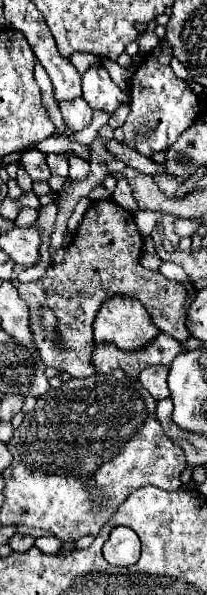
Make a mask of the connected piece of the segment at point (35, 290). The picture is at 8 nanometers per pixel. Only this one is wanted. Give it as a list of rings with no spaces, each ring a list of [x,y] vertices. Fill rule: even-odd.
[[[111,199],[93,201],[85,211],[85,217],[73,237],[73,243],[67,247],[63,263],[51,265],[41,279],[31,283],[21,283],[17,287],[19,297],[31,309],[31,329],[35,345],[47,367],[67,371],[73,377],[91,377],[97,373],[95,367],[91,365],[91,353],[95,347],[93,321],[103,301],[117,295],[135,297],[137,301],[141,301],[161,333],[171,335],[181,343],[189,339],[189,331],[185,327],[185,309],[183,309],[183,303],[187,299],[185,285],[165,279],[159,271],[145,269],[139,263],[141,253],[143,253],[143,237],[137,231],[133,213],[125,211]],[[43,307],[49,307],[57,317],[55,333],[61,339],[61,347],[51,337],[45,335],[45,329],[39,319],[39,311]]]

